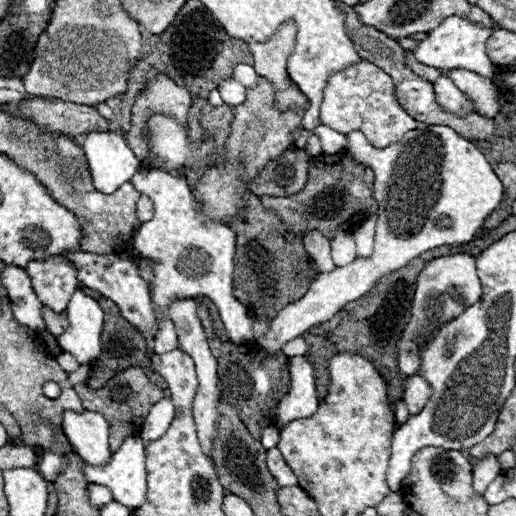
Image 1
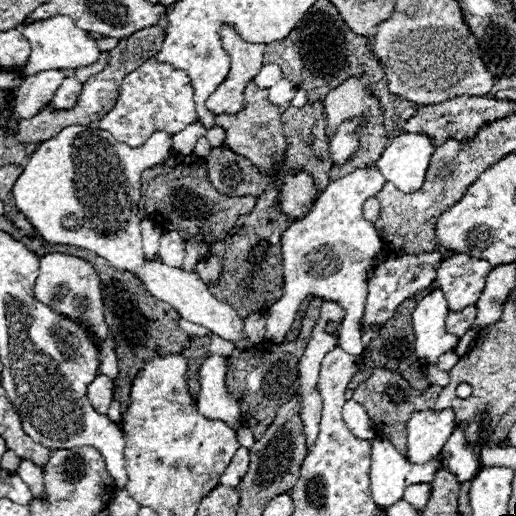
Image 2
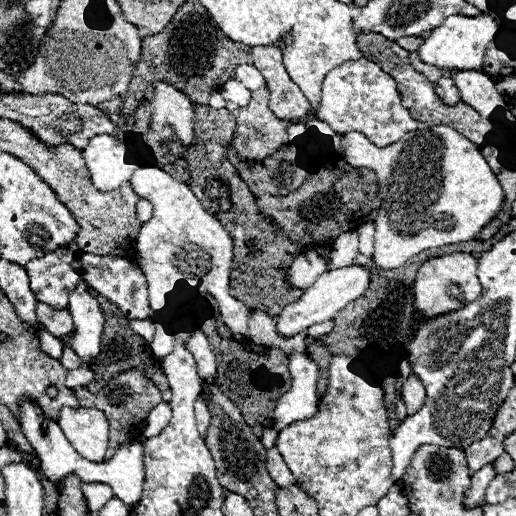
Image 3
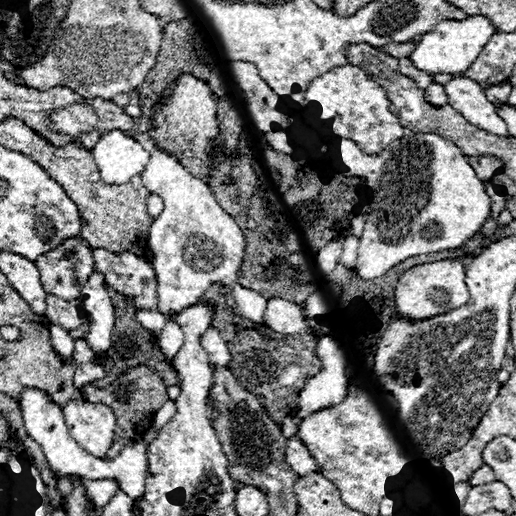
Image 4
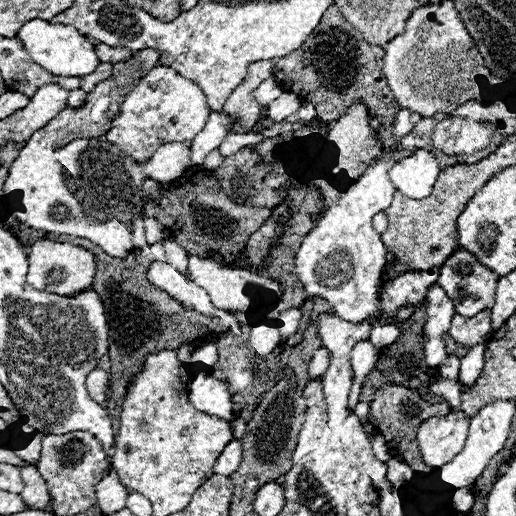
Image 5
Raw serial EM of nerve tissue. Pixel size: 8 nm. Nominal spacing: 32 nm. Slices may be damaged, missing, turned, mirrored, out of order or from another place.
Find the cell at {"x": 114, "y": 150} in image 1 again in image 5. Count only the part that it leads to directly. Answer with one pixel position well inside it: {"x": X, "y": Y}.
{"x": 414, "y": 178}

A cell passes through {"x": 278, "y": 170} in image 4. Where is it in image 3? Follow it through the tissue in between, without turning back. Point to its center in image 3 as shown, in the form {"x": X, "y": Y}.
{"x": 283, "y": 174}

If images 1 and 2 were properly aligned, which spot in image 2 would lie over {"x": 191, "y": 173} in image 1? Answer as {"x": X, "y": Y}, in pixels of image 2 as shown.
{"x": 324, "y": 173}

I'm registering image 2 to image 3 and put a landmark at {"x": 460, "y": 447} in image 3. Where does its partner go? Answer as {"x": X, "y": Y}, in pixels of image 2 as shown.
{"x": 55, "y": 447}

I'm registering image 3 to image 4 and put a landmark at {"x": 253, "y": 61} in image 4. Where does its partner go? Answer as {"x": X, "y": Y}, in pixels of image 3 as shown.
{"x": 276, "y": 48}

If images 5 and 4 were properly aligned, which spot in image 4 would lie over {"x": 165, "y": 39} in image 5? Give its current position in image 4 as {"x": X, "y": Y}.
{"x": 345, "y": 36}

